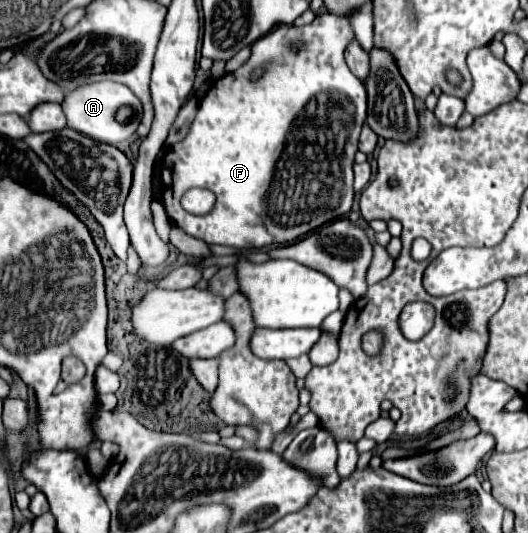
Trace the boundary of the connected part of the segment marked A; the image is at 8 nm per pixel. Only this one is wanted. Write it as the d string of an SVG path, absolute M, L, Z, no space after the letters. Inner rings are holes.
M100 81L100 83L88 83L80 85L78 89L66 93L64 101L60 103L62 111L66 115L66 123L70 129L76 129L94 141L104 141L108 145L118 145L126 141L130 135L134 135L140 117L142 117L142 105L140 99L126 87L114 81ZM120 107L130 107L132 109L132 119L128 123L118 123L116 113Z

